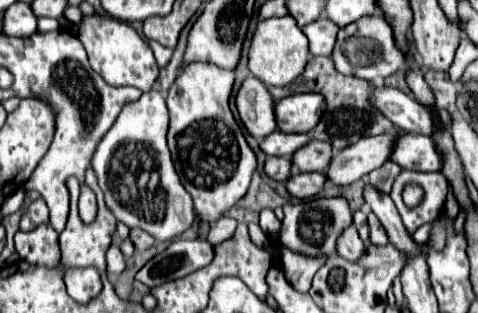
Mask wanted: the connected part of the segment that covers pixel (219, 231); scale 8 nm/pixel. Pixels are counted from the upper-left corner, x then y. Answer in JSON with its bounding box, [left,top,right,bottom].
[207,217,237,245]

